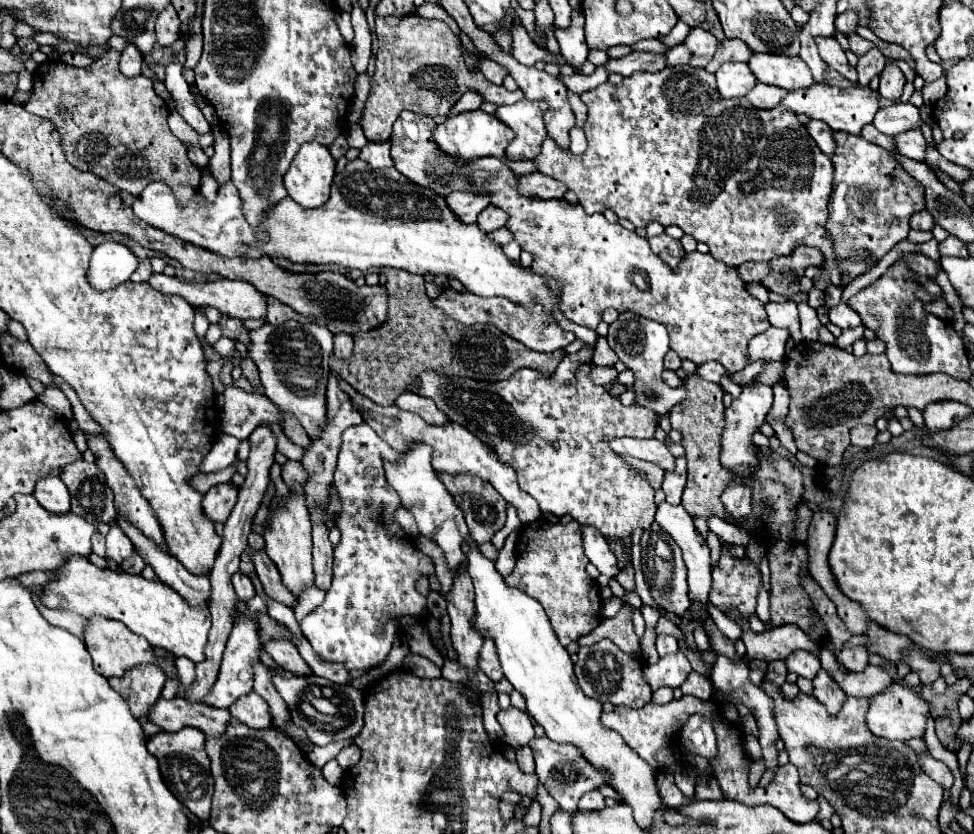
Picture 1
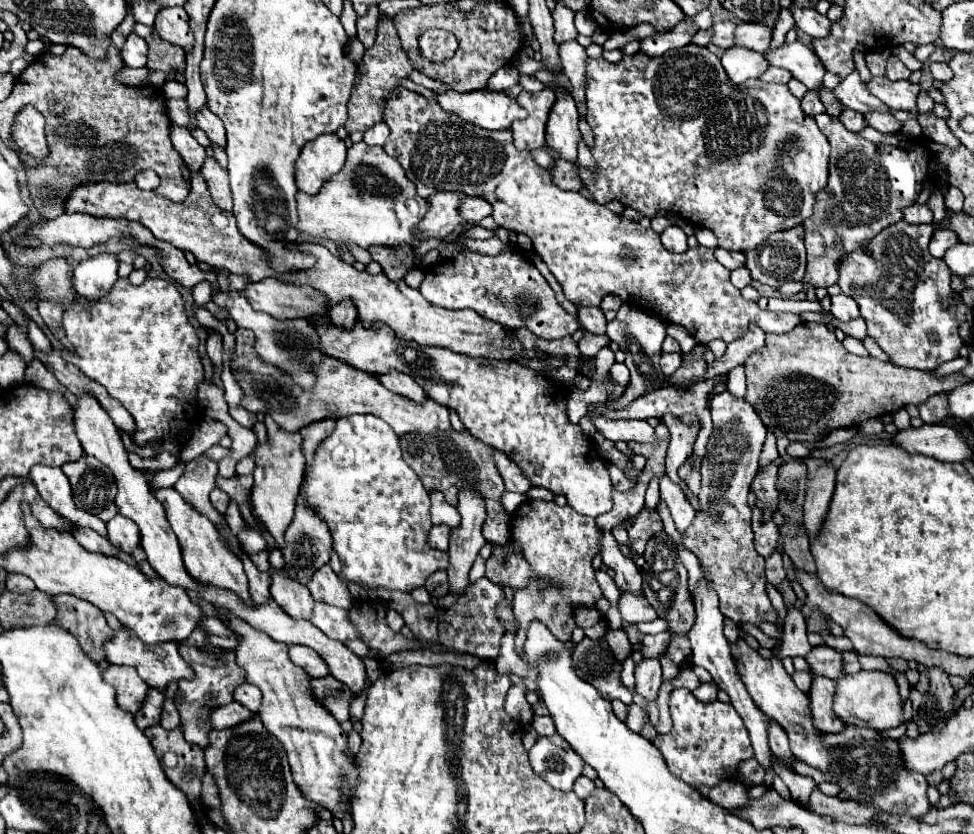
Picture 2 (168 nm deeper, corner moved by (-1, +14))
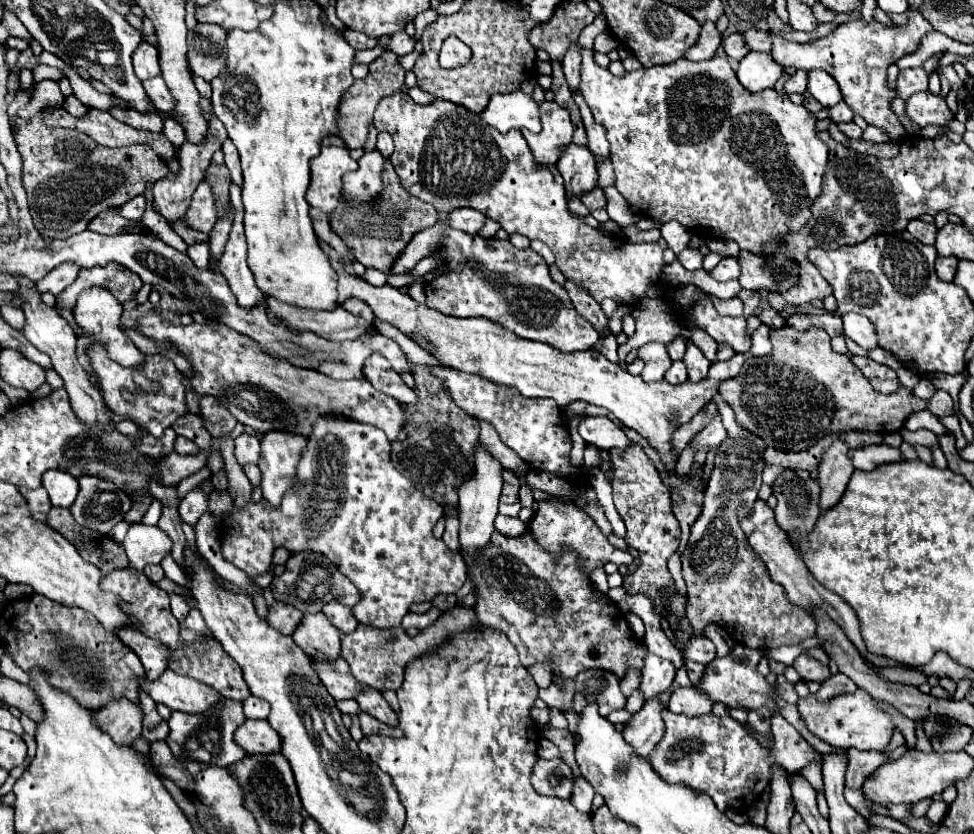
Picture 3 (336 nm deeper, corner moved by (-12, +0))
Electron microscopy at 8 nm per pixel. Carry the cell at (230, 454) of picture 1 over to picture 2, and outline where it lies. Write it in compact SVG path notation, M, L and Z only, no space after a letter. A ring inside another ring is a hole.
M206 457L192 459L190 463L186 463L186 469L174 487L190 507L194 507L198 513L206 515L210 521L214 521L214 525L222 525L224 515L220 515L208 499L210 491L216 487L216 483L214 483L216 475L218 475L216 465L218 463L214 463Z

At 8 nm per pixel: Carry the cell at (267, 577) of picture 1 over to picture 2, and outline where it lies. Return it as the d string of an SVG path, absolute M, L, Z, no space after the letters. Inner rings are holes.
M270 569L270 575L272 575L270 593L274 601L278 601L282 611L288 613L292 619L310 619L314 603L316 603L310 597L310 591L304 585L290 581L282 571Z

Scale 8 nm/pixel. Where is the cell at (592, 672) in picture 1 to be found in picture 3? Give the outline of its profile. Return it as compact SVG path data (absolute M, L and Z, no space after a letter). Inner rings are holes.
M589 669L575 677L575 707L573 711L581 711L585 707L585 701L593 701L599 705L599 713L605 717L611 711L625 709L627 697L619 689L621 679L613 675L611 671L601 669Z

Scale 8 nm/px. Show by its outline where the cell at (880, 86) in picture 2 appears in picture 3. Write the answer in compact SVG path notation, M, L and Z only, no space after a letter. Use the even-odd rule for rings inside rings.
M929 91L911 95L905 101L905 115L921 129L927 125L945 125L953 117L945 99Z

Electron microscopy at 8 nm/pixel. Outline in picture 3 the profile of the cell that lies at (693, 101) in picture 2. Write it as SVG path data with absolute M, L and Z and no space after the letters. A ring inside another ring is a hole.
M581 49L581 93L587 101L587 105L593 111L593 117L597 123L601 123L607 129L607 141L611 145L611 163L615 167L615 185L617 191L625 197L625 201L635 207L635 211L641 211L643 215L649 215L651 219L659 221L679 221L687 231L693 231L693 235L701 239L725 239L725 241L735 241L741 249L751 251L755 255L763 255L763 247L777 237L783 237L793 231L801 231L805 223L811 217L811 207L813 201L821 195L821 187L825 181L825 167L829 163L829 149L827 145L817 137L815 123L817 119L807 111L805 105L795 105L791 99L783 93L777 93L775 89L765 89L761 93L749 93L739 81L731 65L727 63L725 57L713 57L709 61L687 61L687 59L677 59L669 65L657 65L649 69L639 69L625 73L623 77L611 75L609 69L599 67L593 61L593 53Z

